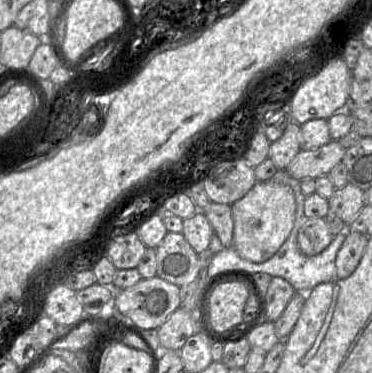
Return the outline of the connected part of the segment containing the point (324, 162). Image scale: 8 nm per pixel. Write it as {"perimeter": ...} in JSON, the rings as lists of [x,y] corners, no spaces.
{"perimeter":[[[338,140],[315,149],[301,149],[285,169],[295,179],[318,178],[328,175],[344,157],[346,149]]]}

